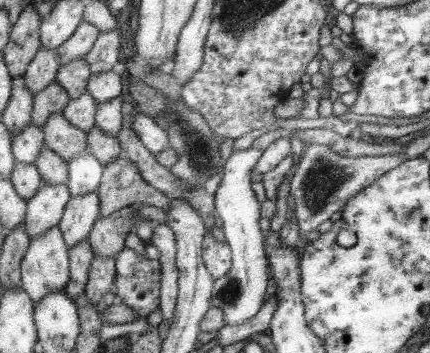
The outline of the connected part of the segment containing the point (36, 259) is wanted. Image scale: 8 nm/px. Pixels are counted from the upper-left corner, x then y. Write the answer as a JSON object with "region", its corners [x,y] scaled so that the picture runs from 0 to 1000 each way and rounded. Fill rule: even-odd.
{"region":[[[135,637],[72,677],[56,734],[56,822],[74,856],[93,858],[116,827],[147,822],[160,796],[160,697]]]}

